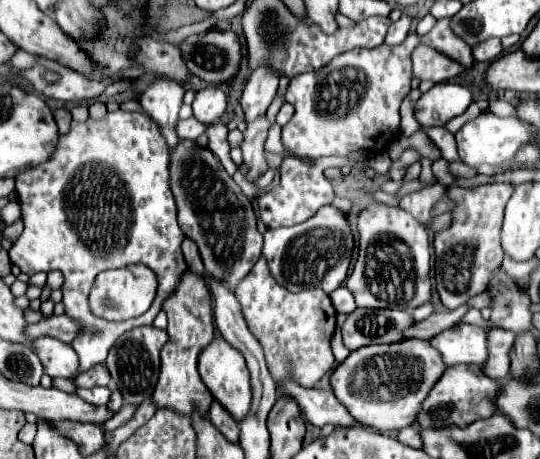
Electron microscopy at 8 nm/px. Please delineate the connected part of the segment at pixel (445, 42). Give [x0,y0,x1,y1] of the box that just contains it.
[421,19,473,69]

